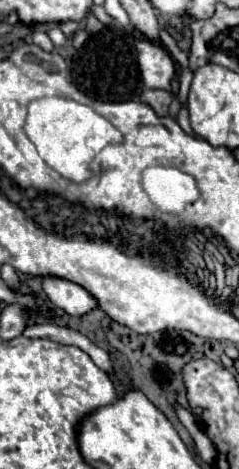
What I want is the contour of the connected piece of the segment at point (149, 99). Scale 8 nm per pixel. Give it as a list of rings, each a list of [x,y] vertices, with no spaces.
[[[145,89],[141,95],[141,101],[151,105],[151,109],[155,109],[155,113],[159,113],[159,117],[165,117],[169,113],[169,103],[171,103],[171,95],[167,91],[161,89]]]

